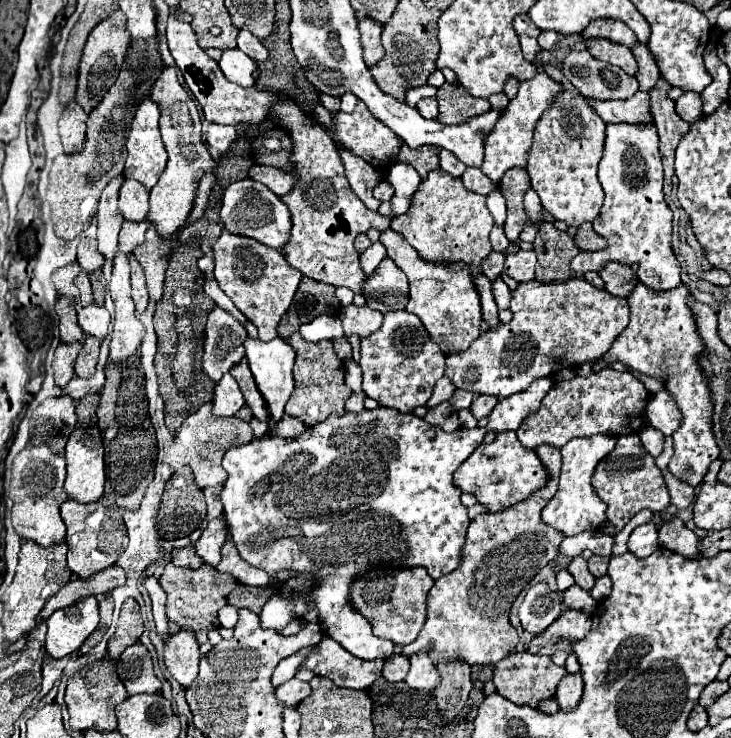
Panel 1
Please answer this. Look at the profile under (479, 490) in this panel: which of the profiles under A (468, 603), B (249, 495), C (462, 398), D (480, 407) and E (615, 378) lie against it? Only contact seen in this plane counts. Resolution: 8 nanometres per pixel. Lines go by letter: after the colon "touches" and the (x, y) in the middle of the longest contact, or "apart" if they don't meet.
A: touches (531, 493)
B: touches (458, 467)
C: apart
D: apart
E: touches (521, 443)

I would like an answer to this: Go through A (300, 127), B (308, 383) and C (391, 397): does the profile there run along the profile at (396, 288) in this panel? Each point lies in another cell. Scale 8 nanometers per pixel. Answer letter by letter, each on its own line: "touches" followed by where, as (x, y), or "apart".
A: touches (363, 284)
B: apart
C: touches (394, 311)

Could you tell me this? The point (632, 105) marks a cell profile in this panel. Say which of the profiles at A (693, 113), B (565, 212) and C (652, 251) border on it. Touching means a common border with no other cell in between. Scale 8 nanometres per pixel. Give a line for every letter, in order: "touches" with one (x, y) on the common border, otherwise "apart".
A: apart
B: touches (595, 111)
C: touches (629, 123)

